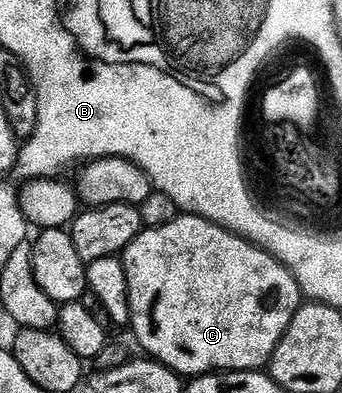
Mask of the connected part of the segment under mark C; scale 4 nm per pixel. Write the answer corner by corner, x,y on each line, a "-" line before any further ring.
182,213
173,221
142,229
141,233
125,247
123,251
123,265
125,268
125,283
129,289
129,320
128,325
133,326
133,334
142,346
148,357
170,366
173,371
182,376
200,376
214,372
228,372
230,370
256,370
260,371
273,357
273,349
281,340
281,335
288,326
290,317
299,305
299,298
295,291
298,289
297,281
284,265
268,251
250,242
240,233
234,232
217,222
209,222
195,214

